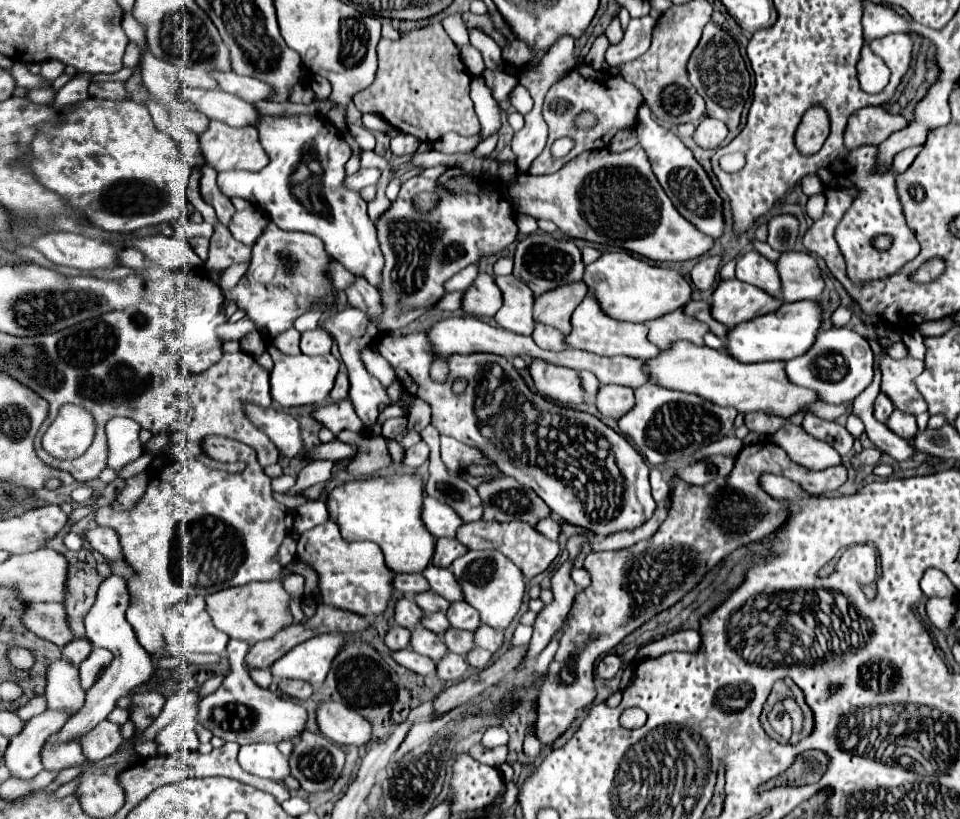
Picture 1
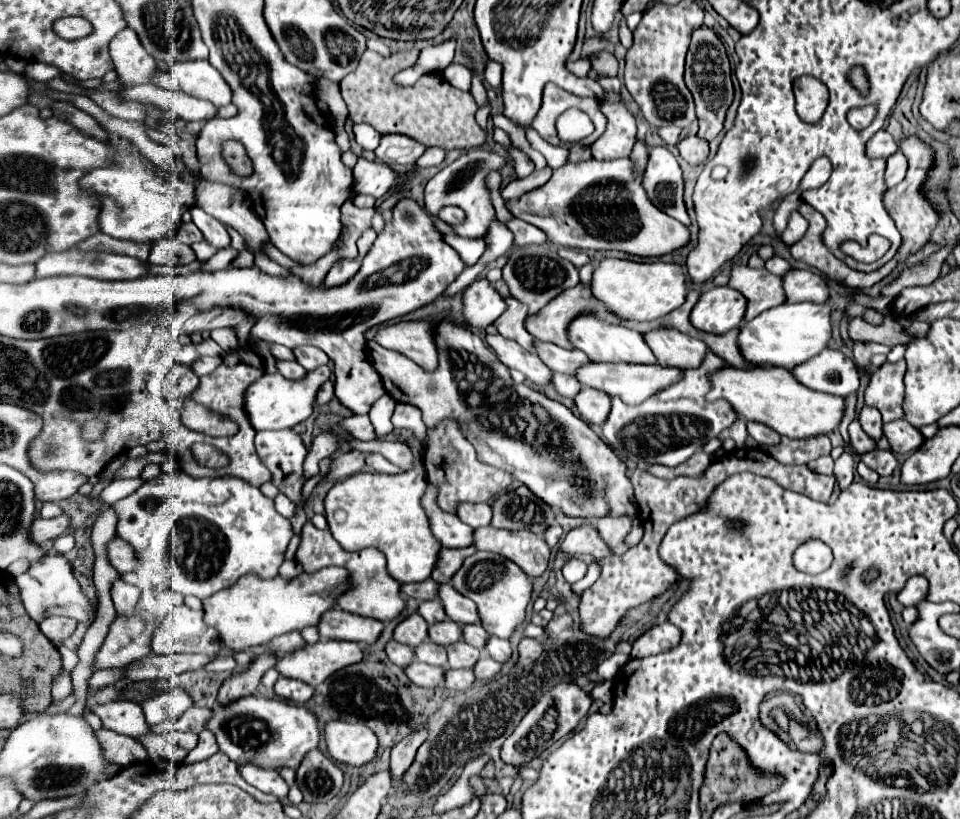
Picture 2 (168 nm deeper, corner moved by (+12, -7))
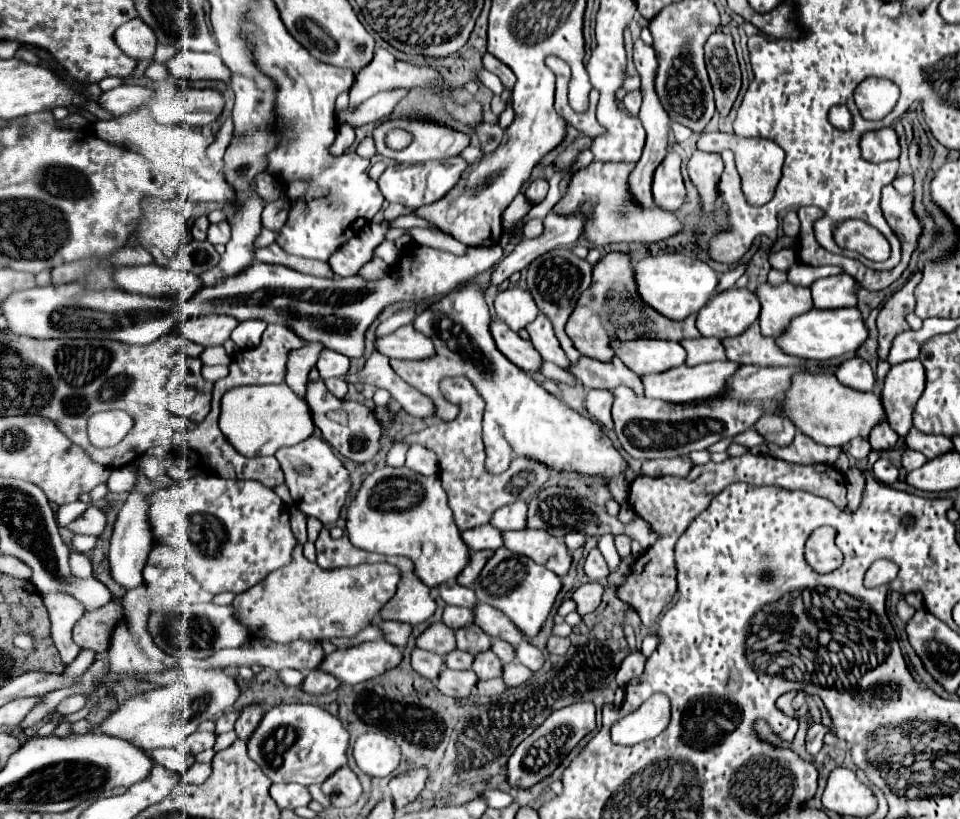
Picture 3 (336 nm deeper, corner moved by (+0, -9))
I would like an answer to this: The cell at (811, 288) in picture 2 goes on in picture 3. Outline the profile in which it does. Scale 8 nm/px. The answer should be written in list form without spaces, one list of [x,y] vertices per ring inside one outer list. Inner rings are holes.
[[[848,274],[816,280],[810,290],[816,308],[856,306],[856,280]]]

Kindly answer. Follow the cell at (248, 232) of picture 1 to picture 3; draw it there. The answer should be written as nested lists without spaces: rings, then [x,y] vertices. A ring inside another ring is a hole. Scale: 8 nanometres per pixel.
[[[226,220],[218,224],[210,224],[208,228],[208,242],[210,244],[226,244],[230,240],[230,224]]]

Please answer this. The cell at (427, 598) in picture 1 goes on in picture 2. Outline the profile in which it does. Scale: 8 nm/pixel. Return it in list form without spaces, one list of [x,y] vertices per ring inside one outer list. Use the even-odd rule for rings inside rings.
[[[432,600],[432,602],[422,602],[420,608],[418,608],[418,614],[422,618],[426,618],[428,624],[436,624],[436,622],[442,622],[446,620],[446,612],[442,608],[442,604],[438,600]]]

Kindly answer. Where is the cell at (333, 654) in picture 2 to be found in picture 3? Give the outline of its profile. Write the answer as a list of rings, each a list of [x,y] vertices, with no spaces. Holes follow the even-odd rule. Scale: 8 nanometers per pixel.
[[[376,640],[350,648],[338,648],[336,652],[326,654],[318,670],[332,674],[342,684],[358,684],[396,668],[400,660],[400,648],[388,644],[386,640]]]

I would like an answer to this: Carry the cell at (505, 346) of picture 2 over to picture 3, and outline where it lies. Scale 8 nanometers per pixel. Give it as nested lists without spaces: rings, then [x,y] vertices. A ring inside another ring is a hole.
[[[492,322],[490,324],[490,332],[492,338],[498,346],[498,350],[510,360],[514,362],[518,368],[522,368],[528,374],[540,372],[542,368],[542,356],[538,354],[538,350],[532,346],[530,340],[520,338],[514,330],[510,330],[504,322]]]

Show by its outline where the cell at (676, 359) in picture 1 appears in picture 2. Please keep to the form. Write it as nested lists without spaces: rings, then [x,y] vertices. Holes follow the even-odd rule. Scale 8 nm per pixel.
[[[724,366],[722,370],[714,372],[710,380],[712,380],[712,390],[706,396],[710,402],[724,398],[746,420],[762,422],[772,430],[776,430],[780,436],[788,438],[810,438],[810,436],[830,434],[836,426],[840,426],[846,410],[844,398],[810,390],[804,384],[798,384],[798,380],[794,380],[792,370],[778,366],[762,366],[754,370]]]

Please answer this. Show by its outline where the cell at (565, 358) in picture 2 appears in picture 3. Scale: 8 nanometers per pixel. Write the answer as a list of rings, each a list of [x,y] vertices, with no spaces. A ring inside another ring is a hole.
[[[582,356],[576,364],[570,364],[568,370],[582,382],[584,388],[614,390],[616,386],[628,386],[638,396],[642,396],[642,382],[638,374],[626,368],[620,358],[612,358],[610,362],[600,362]]]

